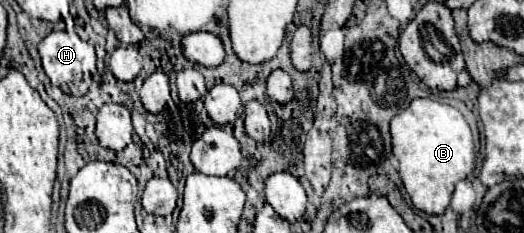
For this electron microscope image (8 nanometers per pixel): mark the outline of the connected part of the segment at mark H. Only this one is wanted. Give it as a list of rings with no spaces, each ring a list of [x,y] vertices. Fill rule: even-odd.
[[[49,32],[37,46],[41,60],[43,60],[43,70],[49,76],[51,84],[59,86],[65,94],[71,96],[83,96],[91,82],[93,82],[93,68],[95,68],[95,48],[87,42],[83,42],[75,32]]]

